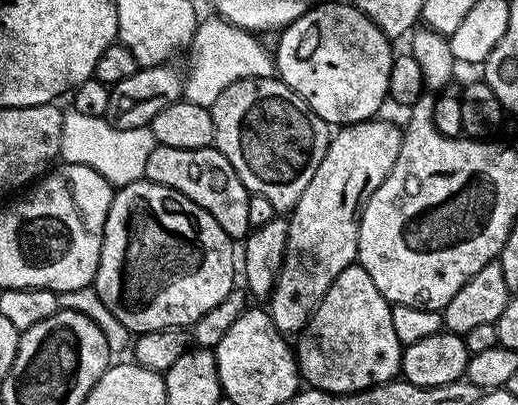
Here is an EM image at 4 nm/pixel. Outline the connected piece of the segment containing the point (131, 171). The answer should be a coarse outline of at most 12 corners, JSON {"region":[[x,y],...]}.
{"region":[[71,109],[62,162],[85,165],[118,189],[144,178],[150,126],[117,129]]}

